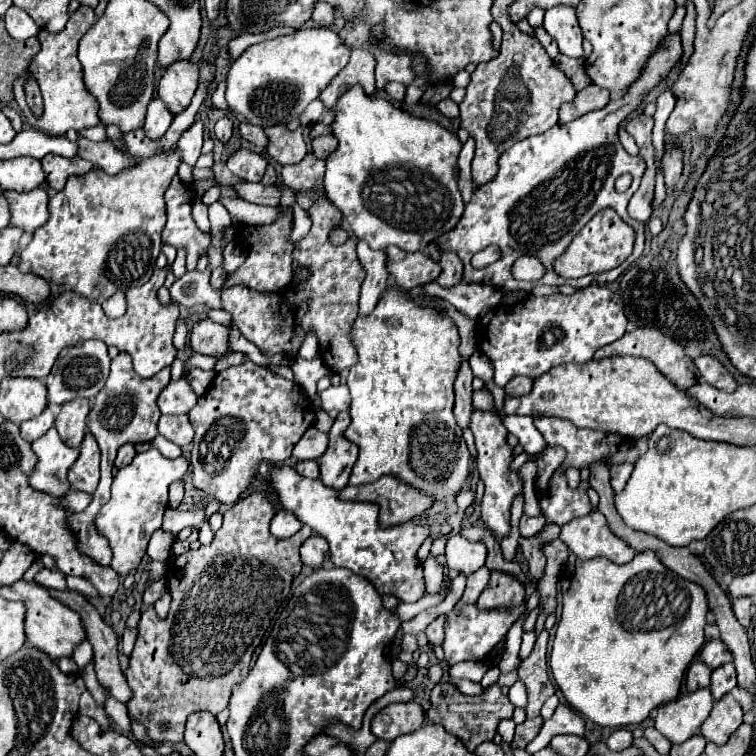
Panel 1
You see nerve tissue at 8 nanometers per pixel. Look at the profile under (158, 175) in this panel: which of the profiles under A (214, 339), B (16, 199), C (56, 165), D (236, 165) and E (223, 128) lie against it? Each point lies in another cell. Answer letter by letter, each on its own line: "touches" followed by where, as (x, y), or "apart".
A: apart
B: touches (47, 219)
C: touches (74, 174)
D: apart
E: apart

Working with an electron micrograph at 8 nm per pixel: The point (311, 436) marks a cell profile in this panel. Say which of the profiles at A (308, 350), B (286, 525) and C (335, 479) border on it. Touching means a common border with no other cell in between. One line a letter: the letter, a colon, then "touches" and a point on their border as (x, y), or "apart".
A: apart
B: apart
C: touches (326, 448)

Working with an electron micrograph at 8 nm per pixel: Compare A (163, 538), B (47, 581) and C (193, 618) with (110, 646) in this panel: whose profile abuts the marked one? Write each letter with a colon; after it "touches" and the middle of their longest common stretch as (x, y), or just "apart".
A: apart
B: touches (58, 590)
C: touches (130, 687)

